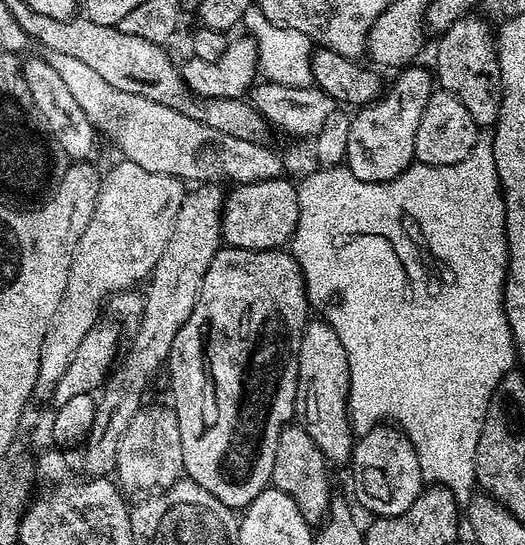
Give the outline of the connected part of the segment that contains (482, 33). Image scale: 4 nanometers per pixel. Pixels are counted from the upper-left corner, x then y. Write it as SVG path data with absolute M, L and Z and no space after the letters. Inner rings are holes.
M476 16L459 17L445 33L439 34L437 41L440 42L436 45L436 73L434 69L434 77L438 85L438 80L440 80L439 88L443 92L454 94L458 103L462 103L462 107L466 107L466 111L470 111L470 119L474 119L474 123L478 127L484 127L484 125L492 127L495 126L500 114L500 60L496 57L494 29L491 29L482 18Z

